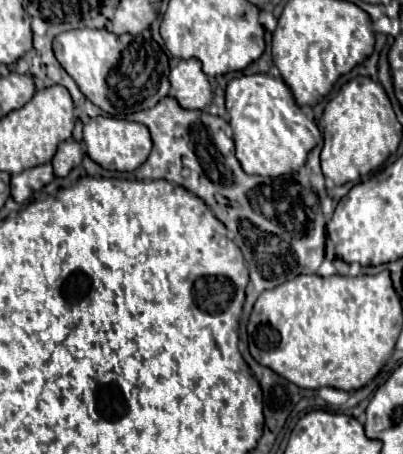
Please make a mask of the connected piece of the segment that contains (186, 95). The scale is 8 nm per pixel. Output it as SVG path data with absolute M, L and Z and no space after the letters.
M197 58L181 60L169 74L171 96L189 110L205 110L211 104L211 84Z

